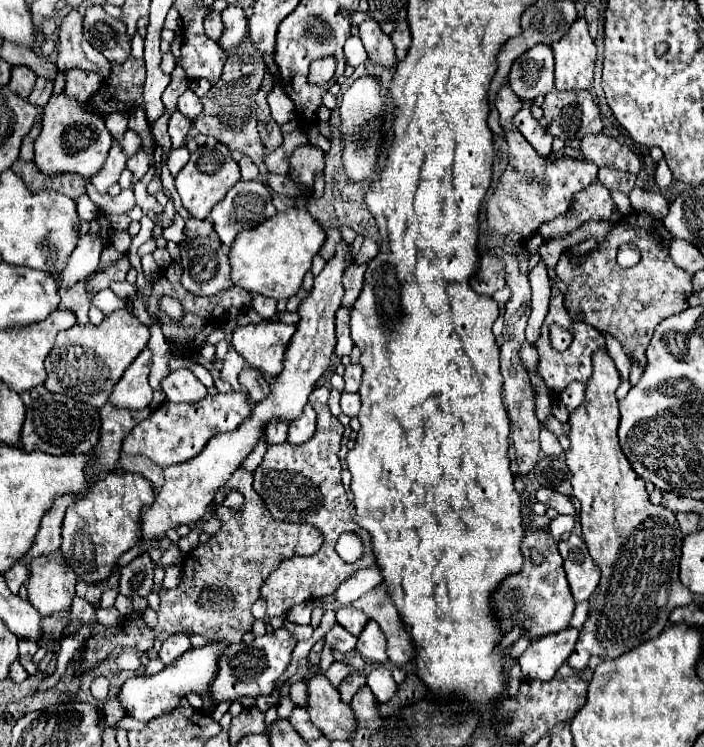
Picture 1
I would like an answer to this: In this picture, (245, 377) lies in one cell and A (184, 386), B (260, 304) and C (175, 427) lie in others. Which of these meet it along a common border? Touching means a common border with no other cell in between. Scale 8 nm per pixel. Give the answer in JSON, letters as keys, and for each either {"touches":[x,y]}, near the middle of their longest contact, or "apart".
{"A":"apart","B":"apart","C":{"touches":[247,395]}}

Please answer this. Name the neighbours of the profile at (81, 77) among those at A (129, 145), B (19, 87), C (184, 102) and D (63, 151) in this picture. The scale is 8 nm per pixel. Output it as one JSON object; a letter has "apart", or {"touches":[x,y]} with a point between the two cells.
{"A":"apart","B":"apart","C":"apart","D":{"touches":[74,97]}}

